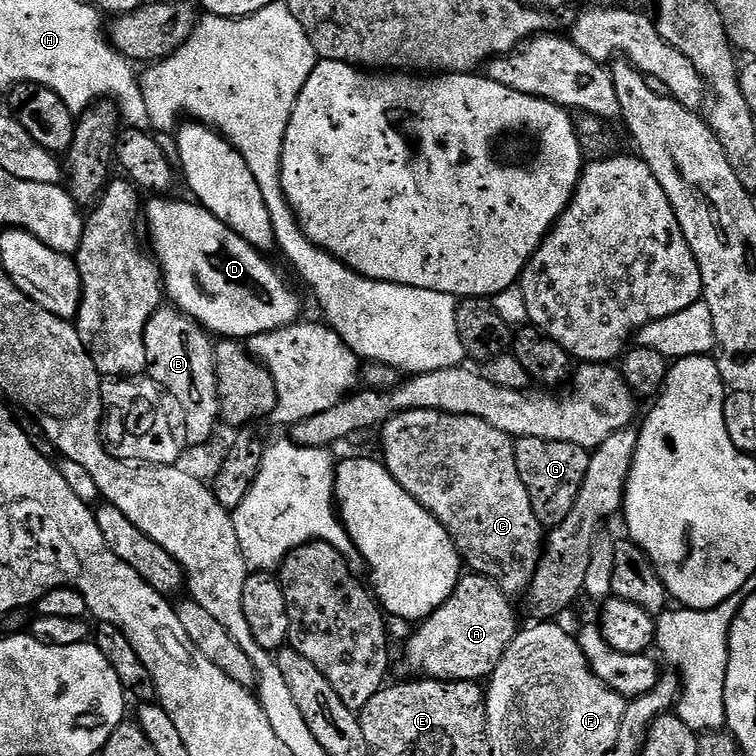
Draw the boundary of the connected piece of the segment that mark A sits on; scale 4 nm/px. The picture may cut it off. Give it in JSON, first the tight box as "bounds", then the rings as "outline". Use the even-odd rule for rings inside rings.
{"bounds":[404,574,518,682],"outline":[[[475,574],[461,575],[450,598],[442,602],[442,606],[434,610],[434,614],[430,614],[415,625],[416,633],[409,638],[408,645],[404,648],[404,660],[408,663],[409,670],[416,672],[412,674],[423,674],[425,677],[445,682],[449,680],[480,682],[491,677],[492,671],[498,666],[502,654],[506,654],[518,631],[512,604],[513,601],[496,585],[495,580],[488,580]]]}

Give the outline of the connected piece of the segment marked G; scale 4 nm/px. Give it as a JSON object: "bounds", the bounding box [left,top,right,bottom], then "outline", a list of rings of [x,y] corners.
{"bounds":[515,436,589,530],"outline":[[[525,436],[519,437],[515,445],[518,474],[522,474],[522,482],[526,486],[526,494],[530,494],[530,506],[538,522],[548,530],[557,528],[570,514],[570,510],[574,510],[578,490],[588,473],[589,449]]]}

